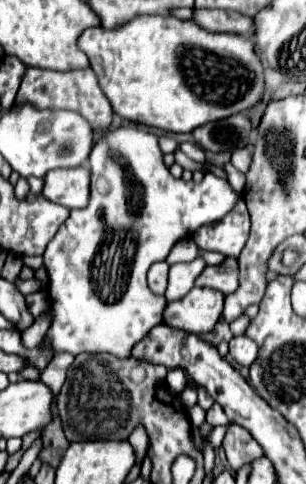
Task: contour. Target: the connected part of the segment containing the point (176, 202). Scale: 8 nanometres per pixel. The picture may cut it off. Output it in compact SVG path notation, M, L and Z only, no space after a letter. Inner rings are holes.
M117 128L105 132L91 150L89 168L91 198L87 208L71 210L69 220L61 226L43 254L45 268L49 270L49 296L53 314L53 322L45 340L53 344L55 352L65 350L73 356L81 352L109 352L117 358L129 358L133 346L145 338L153 326L163 322L161 314L167 300L165 296L157 296L149 290L145 278L149 266L165 260L173 244L183 236L191 236L203 224L219 222L235 206L239 194L229 186L227 180L221 180L211 172L207 172L199 184L173 178L169 166L163 162L159 138L139 128ZM125 234L133 236L133 240L137 236L133 256L119 256L117 252Z

